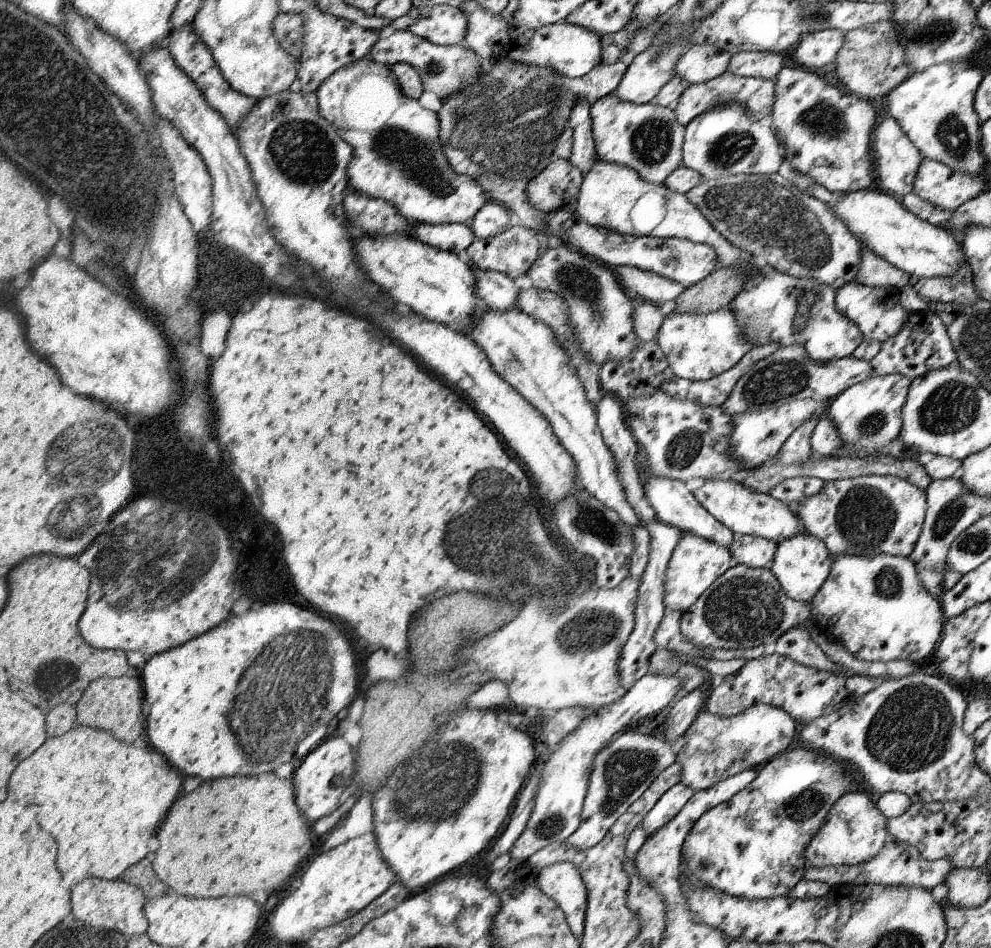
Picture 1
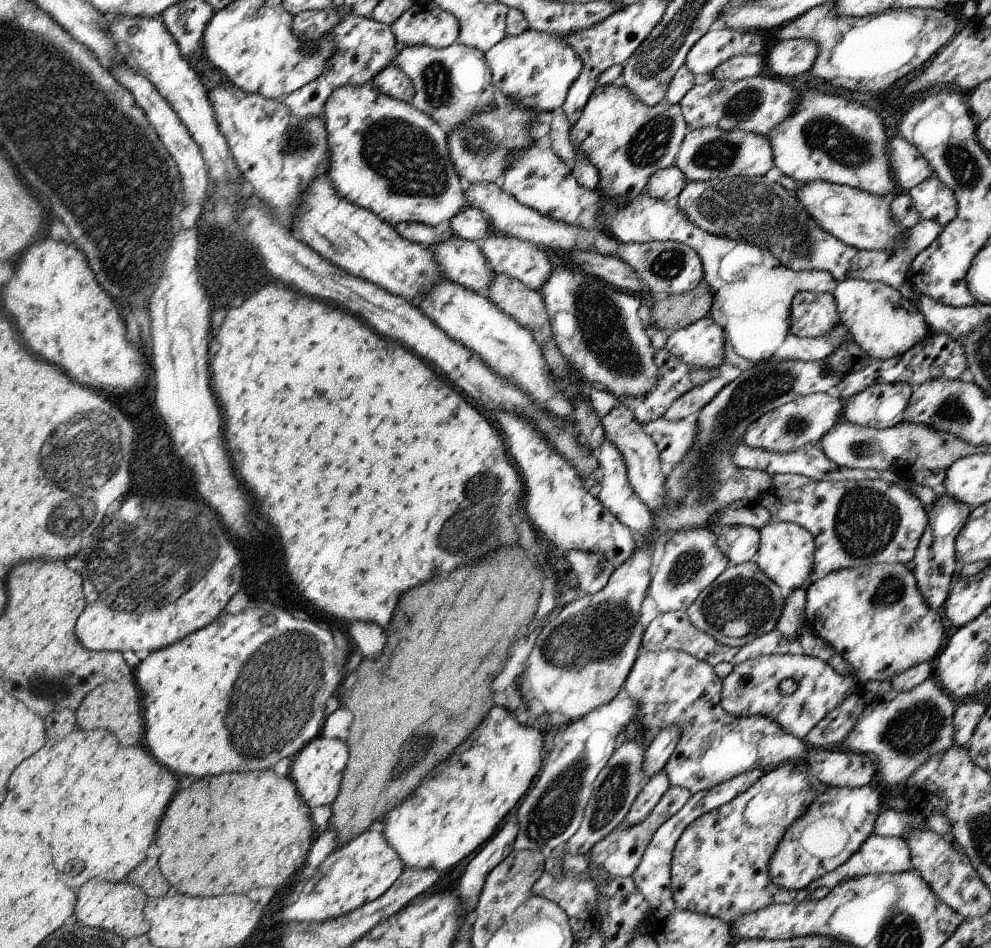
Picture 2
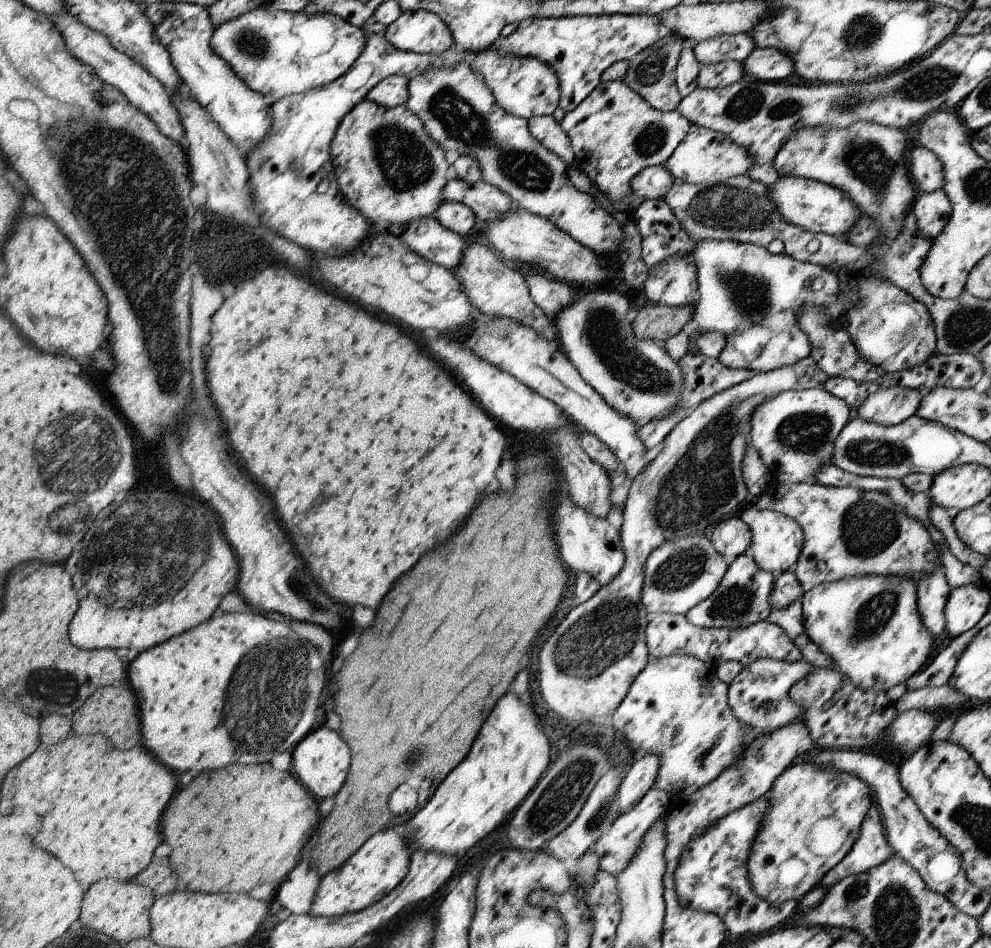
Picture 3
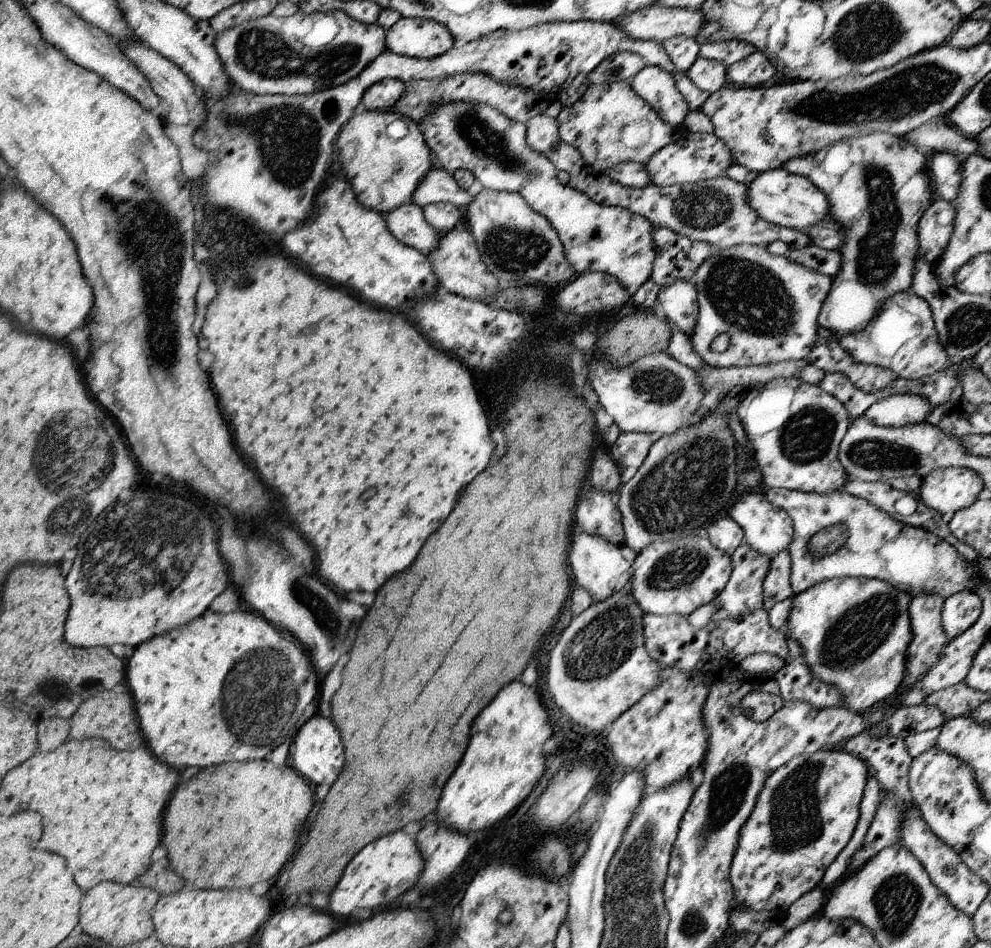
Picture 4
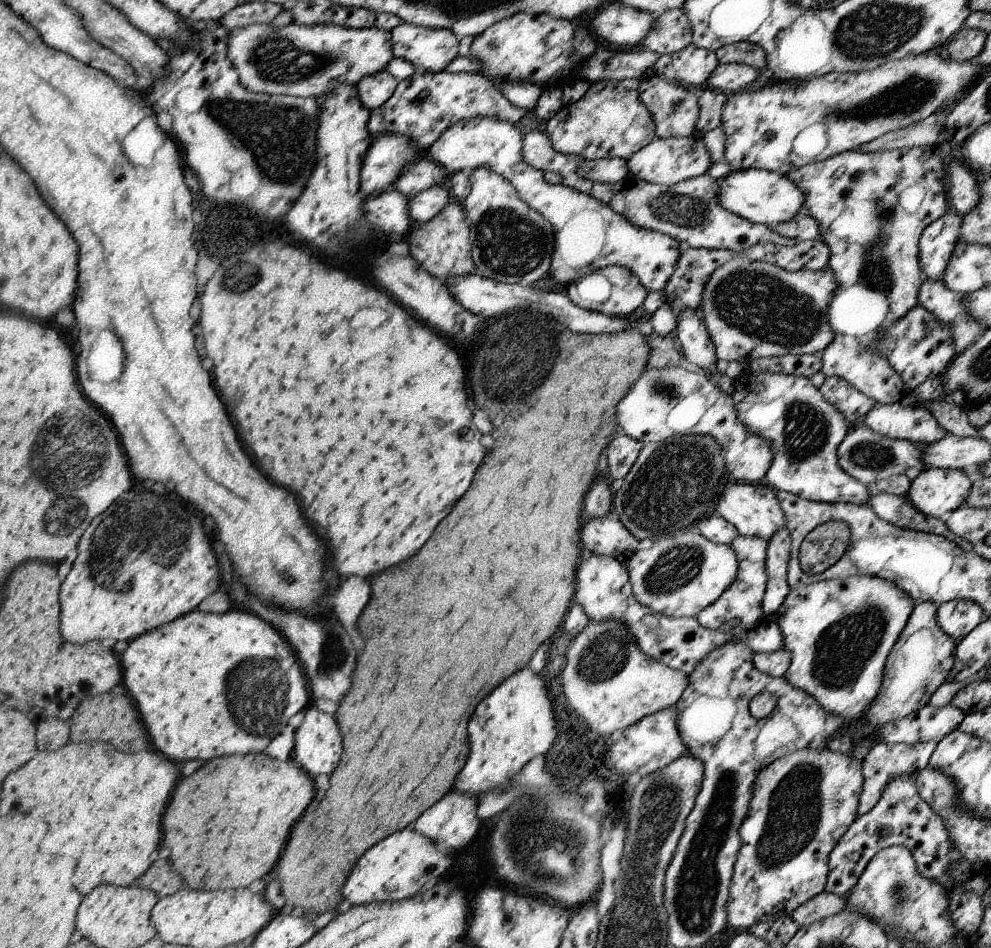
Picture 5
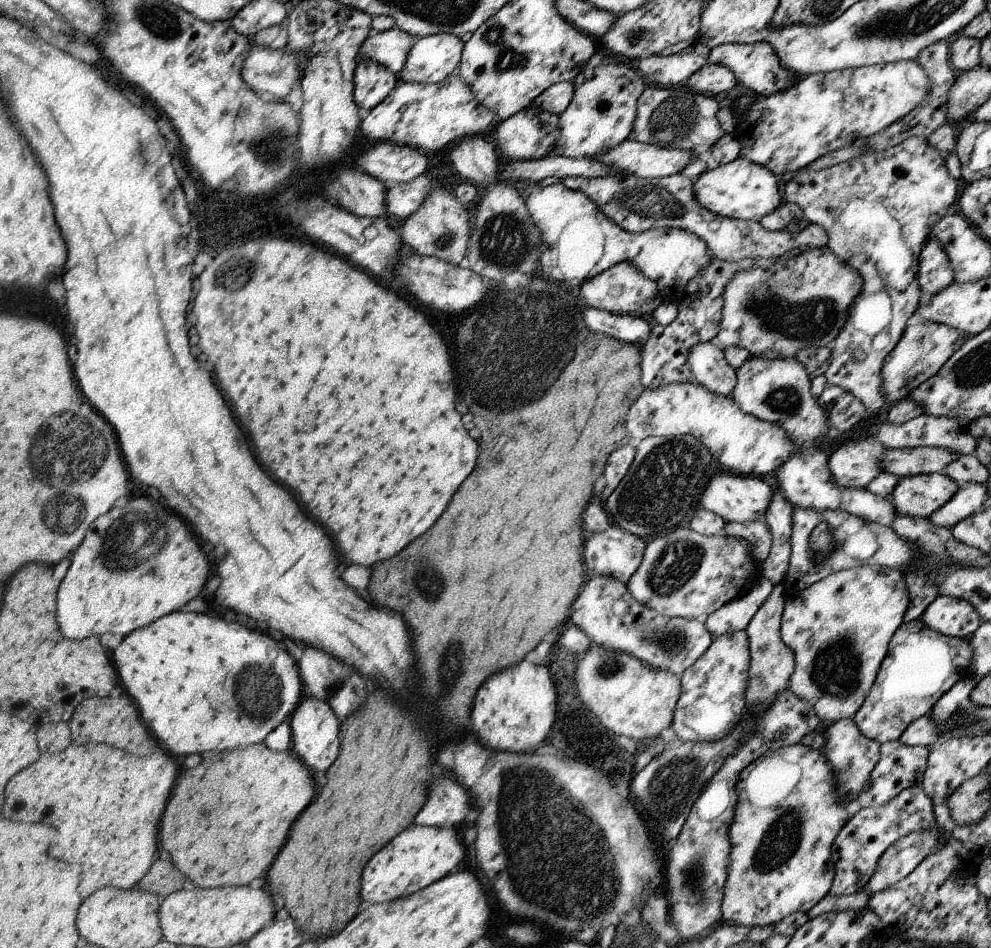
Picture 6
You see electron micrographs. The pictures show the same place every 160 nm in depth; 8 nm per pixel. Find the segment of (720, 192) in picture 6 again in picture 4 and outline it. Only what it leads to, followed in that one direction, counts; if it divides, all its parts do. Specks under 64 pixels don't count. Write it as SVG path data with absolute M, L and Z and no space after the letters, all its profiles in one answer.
M784 167L758 173L757 177L747 184L749 205L766 222L774 223L789 229L804 230L817 225L829 217L829 198L810 179L802 174L792 174Z

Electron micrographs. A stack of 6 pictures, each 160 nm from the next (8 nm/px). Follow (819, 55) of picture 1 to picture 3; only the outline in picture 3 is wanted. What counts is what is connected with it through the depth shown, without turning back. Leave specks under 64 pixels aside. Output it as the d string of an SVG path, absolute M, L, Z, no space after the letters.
M754 49L742 62L745 75L762 82L780 82L791 72L793 60L778 49Z

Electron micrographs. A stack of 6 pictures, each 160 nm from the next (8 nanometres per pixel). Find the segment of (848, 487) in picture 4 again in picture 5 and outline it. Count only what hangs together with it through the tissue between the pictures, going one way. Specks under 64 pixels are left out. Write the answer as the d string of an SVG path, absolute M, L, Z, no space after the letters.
M871 487L869 506L886 522L894 523L902 529L924 531L926 533L942 535L944 538L956 543L964 551L973 551L973 543L966 538L956 536L940 518L923 515L909 502L908 496L896 496L886 493L876 493Z

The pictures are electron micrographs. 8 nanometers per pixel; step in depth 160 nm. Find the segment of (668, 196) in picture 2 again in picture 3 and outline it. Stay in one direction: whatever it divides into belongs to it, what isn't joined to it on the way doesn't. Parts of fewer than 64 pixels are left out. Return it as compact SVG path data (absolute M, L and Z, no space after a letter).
M652 165L634 176L631 186L636 197L658 199L676 182L664 165Z

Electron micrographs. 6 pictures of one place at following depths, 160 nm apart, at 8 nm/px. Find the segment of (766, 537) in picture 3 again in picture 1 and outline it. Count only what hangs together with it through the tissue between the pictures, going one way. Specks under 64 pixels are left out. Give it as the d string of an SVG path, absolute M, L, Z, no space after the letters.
M804 532L795 534L777 544L769 569L773 571L782 590L790 598L808 603L822 590L822 586L830 582L834 568L833 559L821 539Z

